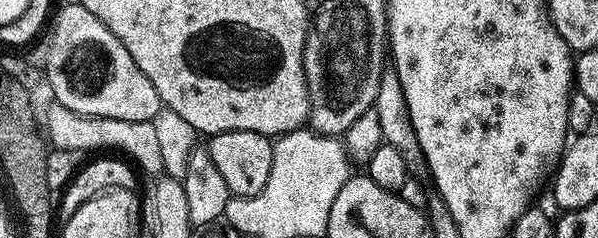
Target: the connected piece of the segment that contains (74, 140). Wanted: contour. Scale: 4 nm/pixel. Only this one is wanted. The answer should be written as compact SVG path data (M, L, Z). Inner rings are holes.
M52 102L47 105L44 113L44 126L47 143L53 149L78 150L84 154L88 154L91 148L100 148L96 150L115 150L117 153L131 158L135 167L143 175L145 172L146 175L152 176L151 178L156 178L164 172L157 135L154 134L154 126L147 120L130 122L129 120L119 120L118 118L83 116L74 110L66 110L66 106Z

